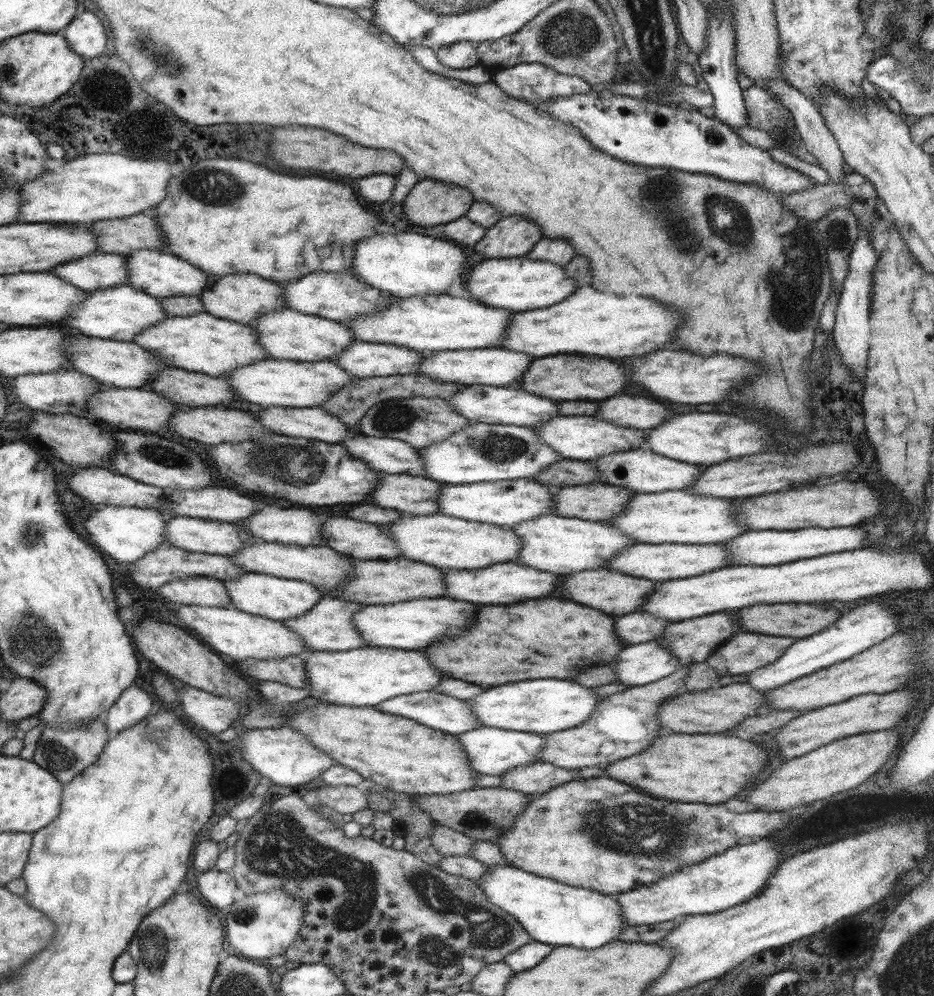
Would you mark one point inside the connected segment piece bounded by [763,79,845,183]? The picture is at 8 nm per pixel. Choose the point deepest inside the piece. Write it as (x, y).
(816, 138)

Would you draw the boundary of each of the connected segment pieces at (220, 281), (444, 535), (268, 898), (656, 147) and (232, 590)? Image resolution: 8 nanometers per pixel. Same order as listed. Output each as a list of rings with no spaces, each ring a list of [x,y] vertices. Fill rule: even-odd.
[[[237,274],[215,277],[200,296],[204,312],[225,320],[237,321],[239,324],[252,324],[262,314],[269,314],[284,307],[284,290],[280,284],[261,279],[251,274]]]
[[[402,513],[401,518],[382,527],[400,548],[401,557],[438,569],[477,570],[492,564],[515,563],[522,550],[522,540],[509,527],[461,520],[443,513],[425,516]]]
[[[273,889],[269,892],[255,892],[243,896],[241,900],[231,903],[225,914],[226,938],[229,941],[231,953],[239,954],[246,959],[269,958],[281,956],[294,940],[304,924],[304,908],[297,898],[293,898],[283,889]]]
[[[589,90],[578,95],[550,98],[533,107],[575,127],[589,145],[622,163],[674,168],[739,184],[755,184],[782,197],[816,185],[805,175],[774,162],[767,150],[746,144],[727,125],[687,106],[661,105],[651,99],[639,101],[625,95]]]
[[[245,572],[229,580],[223,580],[230,596],[230,606],[240,612],[283,622],[297,618],[311,611],[323,597],[312,584],[299,580],[287,580],[285,577],[269,576],[265,573]]]

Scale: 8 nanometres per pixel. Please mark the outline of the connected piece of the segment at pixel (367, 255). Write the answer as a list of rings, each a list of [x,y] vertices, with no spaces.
[[[401,228],[377,233],[377,236],[358,240],[349,271],[357,281],[379,289],[396,298],[445,294],[453,280],[463,278],[469,268],[467,254],[455,243],[413,232],[399,234]]]

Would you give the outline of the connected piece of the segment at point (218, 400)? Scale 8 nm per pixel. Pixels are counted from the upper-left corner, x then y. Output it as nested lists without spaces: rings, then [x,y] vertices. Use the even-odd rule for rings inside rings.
[[[164,367],[149,384],[149,391],[167,397],[184,408],[227,406],[233,402],[234,390],[223,377],[210,377],[179,368]]]

